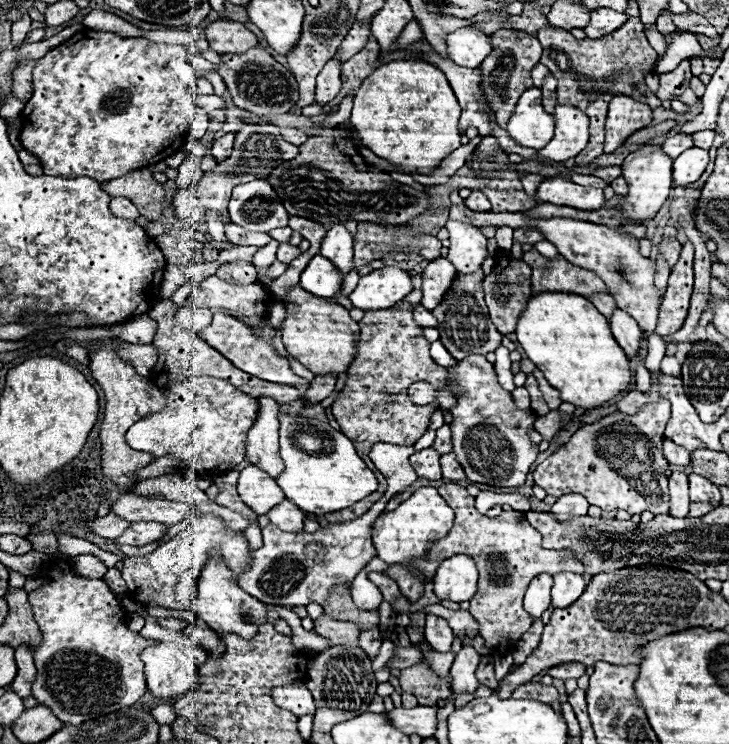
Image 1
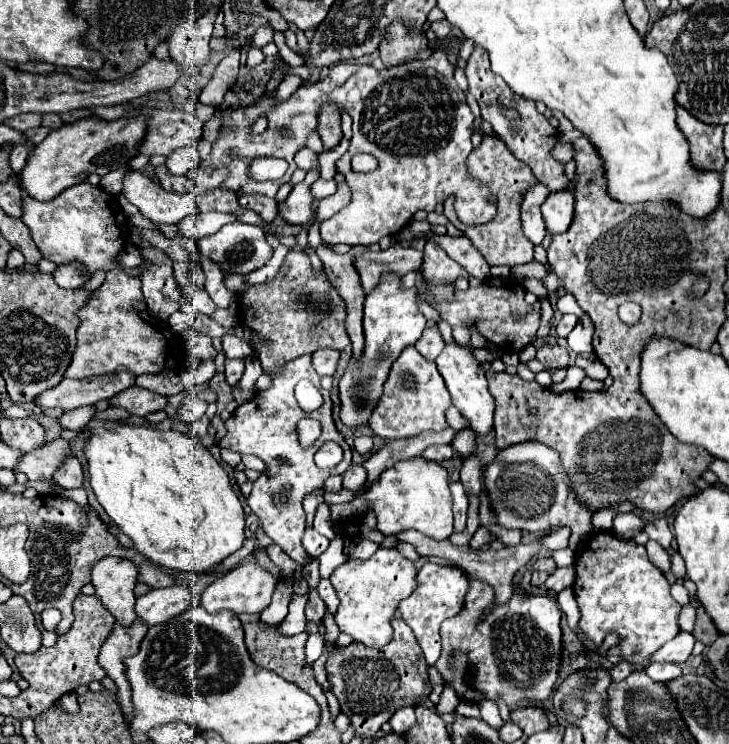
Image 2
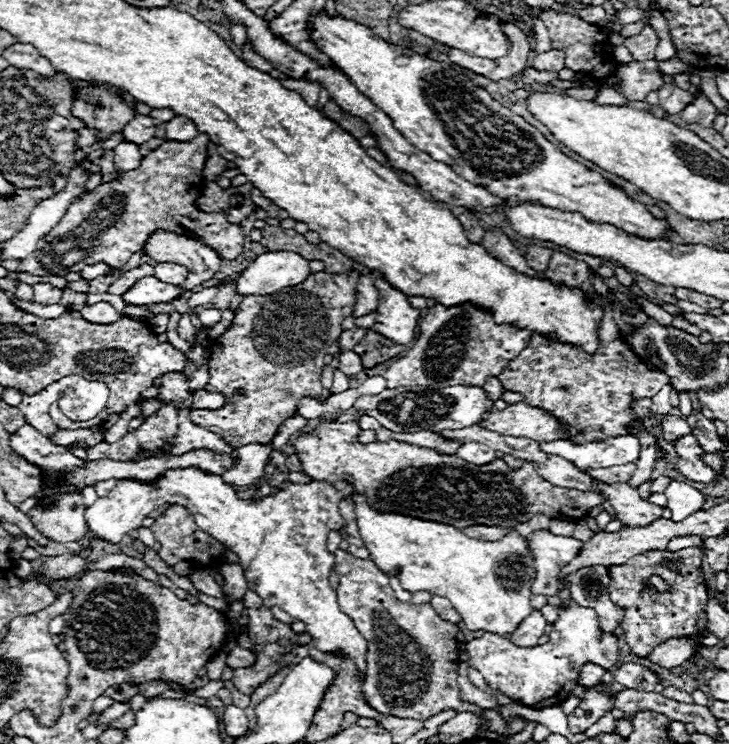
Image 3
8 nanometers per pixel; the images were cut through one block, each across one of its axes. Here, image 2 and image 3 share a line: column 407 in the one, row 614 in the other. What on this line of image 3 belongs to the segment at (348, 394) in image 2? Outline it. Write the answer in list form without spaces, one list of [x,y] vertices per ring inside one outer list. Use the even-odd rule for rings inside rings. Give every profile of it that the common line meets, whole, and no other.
[[[176,468],[176,470],[166,470],[158,480],[144,484],[138,480],[116,480],[116,488],[104,496],[98,498],[90,508],[86,508],[86,522],[94,536],[108,540],[108,542],[120,542],[124,534],[130,530],[136,530],[142,526],[142,520],[160,504],[180,504],[186,510],[192,512],[196,524],[204,528],[210,536],[214,536],[218,542],[222,542],[228,550],[232,550],[244,568],[244,576],[248,580],[248,588],[258,592],[262,602],[272,608],[280,608],[292,618],[300,620],[306,624],[306,630],[312,636],[314,646],[320,652],[332,652],[332,654],[344,654],[356,664],[356,678],[360,684],[366,680],[366,654],[368,654],[368,642],[362,638],[358,628],[354,626],[352,618],[344,614],[338,608],[336,602],[336,592],[330,588],[330,570],[334,564],[334,554],[328,552],[326,540],[328,532],[340,530],[344,526],[344,518],[340,516],[338,504],[346,494],[336,490],[328,482],[312,480],[308,484],[290,484],[286,490],[280,490],[276,496],[266,496],[262,500],[238,500],[236,490],[228,484],[222,482],[220,476],[208,474],[200,468]]]

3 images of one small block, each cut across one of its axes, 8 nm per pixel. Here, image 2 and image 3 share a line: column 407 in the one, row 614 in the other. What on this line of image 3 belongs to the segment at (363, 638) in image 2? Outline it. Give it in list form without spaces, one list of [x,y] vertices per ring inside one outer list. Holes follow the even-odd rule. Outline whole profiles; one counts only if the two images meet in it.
[[[570,600],[566,608],[558,606],[558,620],[554,622],[548,644],[534,648],[516,648],[500,634],[486,632],[482,638],[468,642],[466,652],[468,666],[476,668],[490,688],[498,688],[522,704],[534,710],[542,710],[562,704],[570,696],[584,664],[606,664],[606,670],[612,670],[618,662],[618,636],[614,632],[600,630],[598,614],[594,608],[582,608]]]

